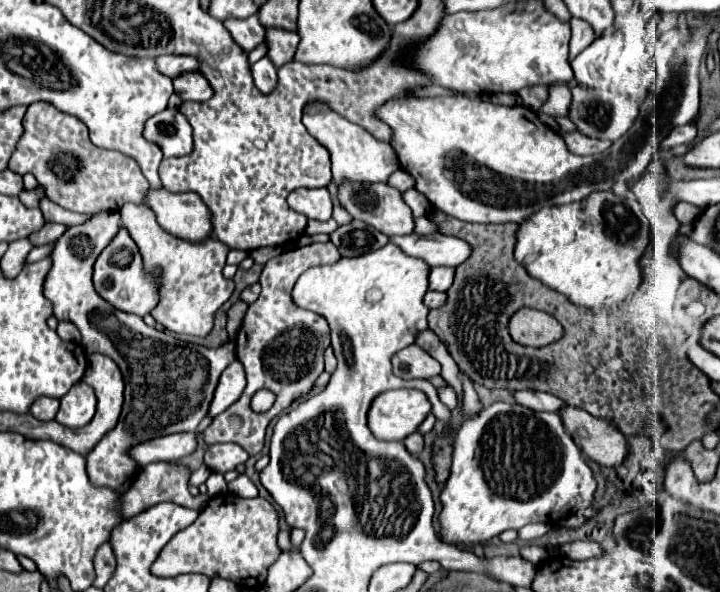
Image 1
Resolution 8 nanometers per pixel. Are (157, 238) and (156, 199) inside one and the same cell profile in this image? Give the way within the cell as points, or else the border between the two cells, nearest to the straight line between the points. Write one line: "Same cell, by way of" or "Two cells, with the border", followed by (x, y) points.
Two cells, with the border (144, 203), (155, 214), (156, 222), (166, 232), (178, 238), (200, 242), (200, 240), (214, 236)

